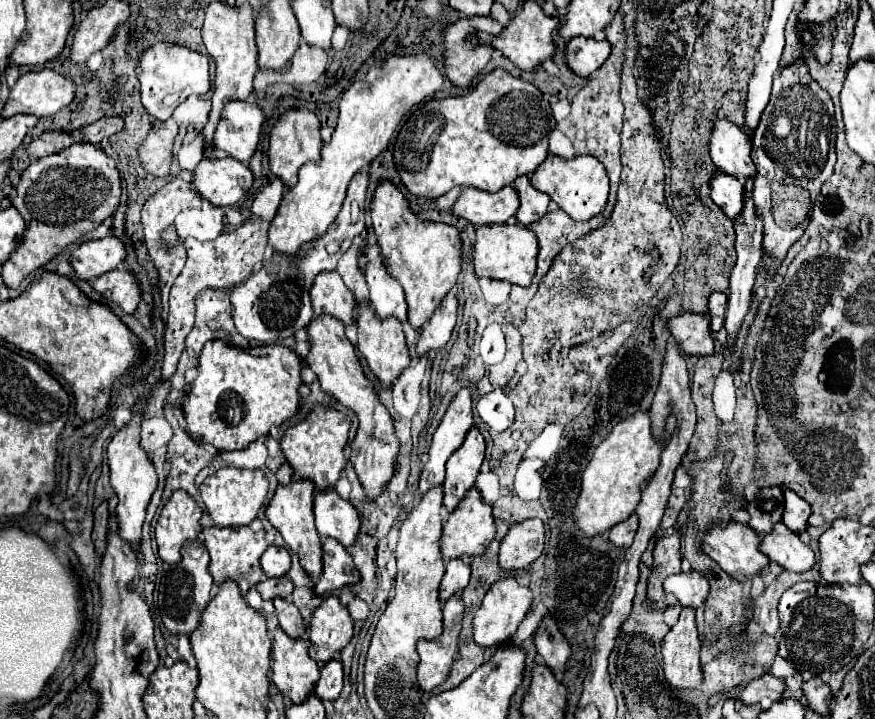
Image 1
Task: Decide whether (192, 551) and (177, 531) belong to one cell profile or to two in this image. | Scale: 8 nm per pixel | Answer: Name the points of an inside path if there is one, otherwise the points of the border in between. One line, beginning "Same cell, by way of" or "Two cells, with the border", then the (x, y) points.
Two cells, with the border (172, 565), (181, 562), (181, 548), (187, 542), (194, 542), (195, 540), (201, 538)

